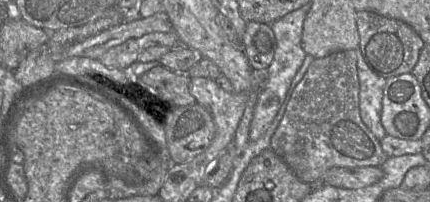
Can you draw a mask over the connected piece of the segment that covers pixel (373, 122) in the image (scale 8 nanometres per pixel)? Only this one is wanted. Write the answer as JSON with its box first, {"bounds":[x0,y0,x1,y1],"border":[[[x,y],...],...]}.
{"bounds":[357,48,387,140],"border":[[[357,48],[357,72],[359,78],[359,111],[364,124],[381,140],[387,135],[381,124],[383,90],[387,78],[376,74]]]}

